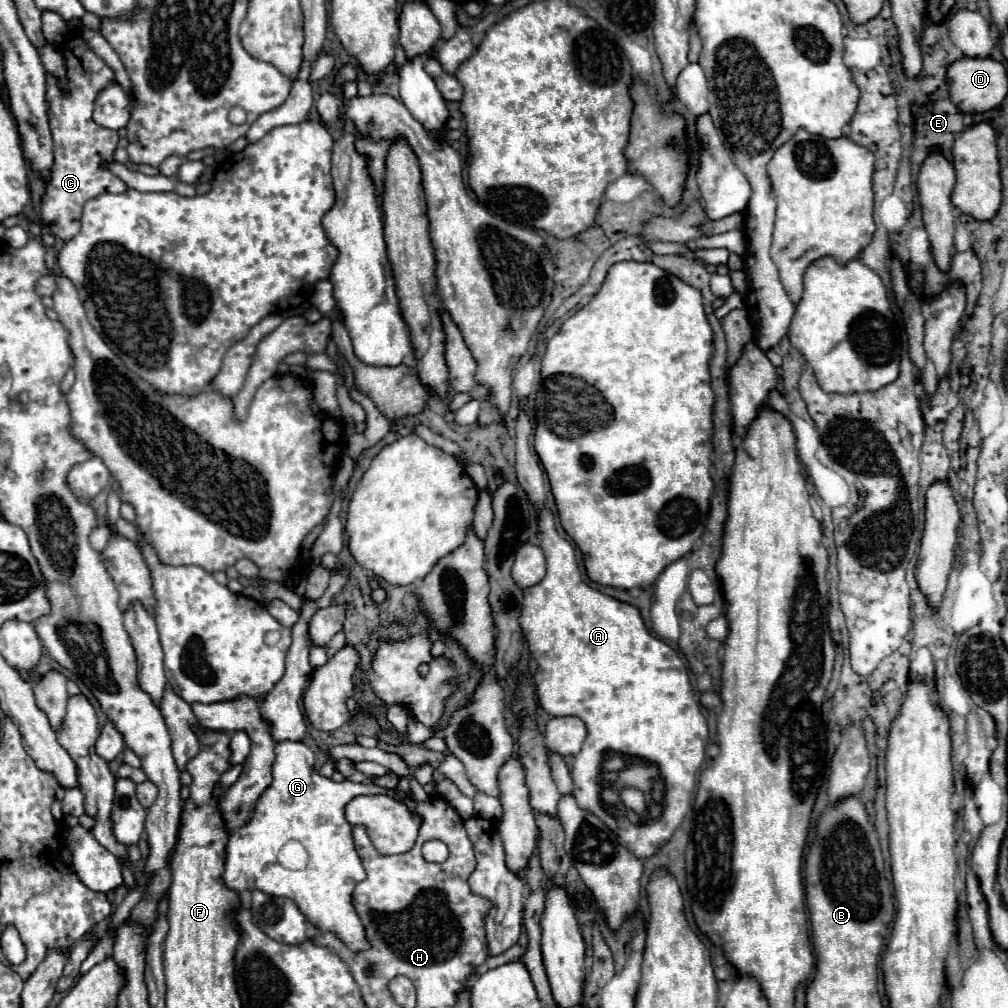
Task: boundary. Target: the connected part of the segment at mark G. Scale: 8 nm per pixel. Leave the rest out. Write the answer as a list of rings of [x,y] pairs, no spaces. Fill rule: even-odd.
[[[281,741],[281,743],[277,743],[271,787],[257,801],[257,807],[255,807],[249,823],[245,827],[229,833],[229,839],[227,839],[227,845],[225,845],[223,885],[231,891],[237,891],[237,893],[241,893],[245,889],[261,889],[267,895],[289,897],[309,917],[309,921],[313,925],[317,925],[323,931],[337,933],[337,937],[351,951],[361,951],[361,949],[369,947],[369,941],[367,941],[365,929],[363,929],[363,925],[361,925],[361,921],[355,913],[351,895],[353,895],[355,885],[359,881],[363,881],[365,871],[363,871],[359,855],[355,853],[355,845],[351,841],[351,825],[345,819],[345,805],[357,795],[369,795],[369,791],[373,795],[377,795],[377,793],[393,795],[393,791],[377,787],[377,785],[361,785],[361,783],[353,783],[353,781],[335,783],[327,777],[321,777],[315,771],[313,763],[315,763],[315,755],[305,743],[301,743],[301,741]],[[289,839],[303,843],[303,847],[307,849],[307,853],[309,853],[307,869],[291,871],[291,869],[285,869],[285,867],[279,865],[277,853]]]

